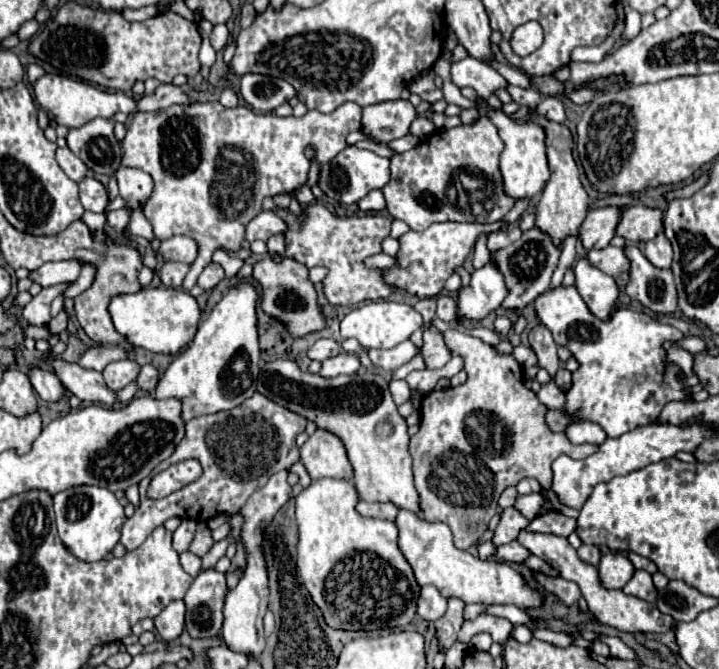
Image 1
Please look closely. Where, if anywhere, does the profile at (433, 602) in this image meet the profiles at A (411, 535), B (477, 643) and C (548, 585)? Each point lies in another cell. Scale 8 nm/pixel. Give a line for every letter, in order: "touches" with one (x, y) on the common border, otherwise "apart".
A: touches (436, 588)
B: apart
C: apart

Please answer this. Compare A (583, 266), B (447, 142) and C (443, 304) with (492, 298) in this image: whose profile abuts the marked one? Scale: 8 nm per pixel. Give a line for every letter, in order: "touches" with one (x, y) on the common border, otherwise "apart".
A: apart
B: apart
C: touches (456, 311)

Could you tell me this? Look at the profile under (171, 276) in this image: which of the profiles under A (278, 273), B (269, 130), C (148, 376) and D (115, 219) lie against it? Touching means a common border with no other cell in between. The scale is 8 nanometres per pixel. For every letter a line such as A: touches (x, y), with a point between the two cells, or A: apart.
A: apart
B: touches (185, 276)
C: apart
D: apart

